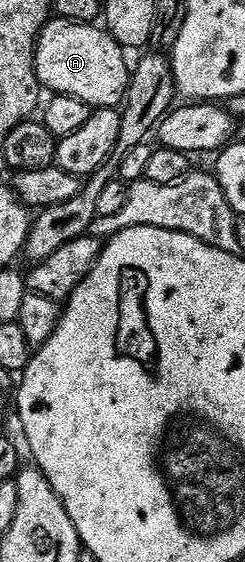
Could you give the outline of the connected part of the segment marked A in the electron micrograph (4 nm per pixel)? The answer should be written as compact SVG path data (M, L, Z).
M52 19L40 32L36 44L36 74L49 94L82 99L93 109L115 109L123 106L128 92L130 61L128 65L124 56L124 46L115 41L107 28Z

